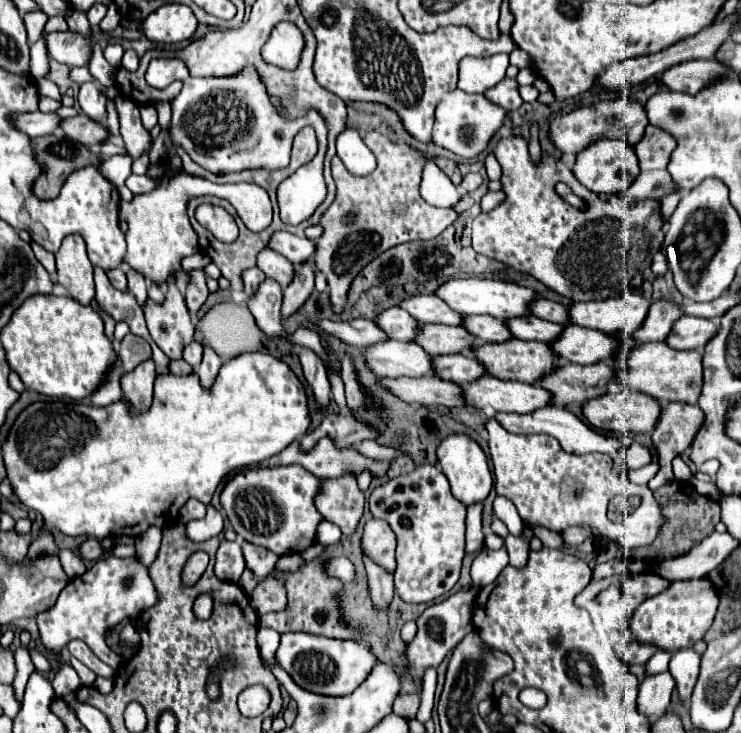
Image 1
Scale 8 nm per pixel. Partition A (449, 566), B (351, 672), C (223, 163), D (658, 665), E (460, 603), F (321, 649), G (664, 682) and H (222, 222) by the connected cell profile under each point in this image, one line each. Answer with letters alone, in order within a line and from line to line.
A
B F
C
D
E
G
H

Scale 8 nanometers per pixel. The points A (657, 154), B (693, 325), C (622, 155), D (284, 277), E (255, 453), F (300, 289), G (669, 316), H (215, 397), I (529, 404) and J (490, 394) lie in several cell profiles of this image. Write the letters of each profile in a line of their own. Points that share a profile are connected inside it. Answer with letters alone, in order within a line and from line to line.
A
B
C
D
E H
F
G
I J

